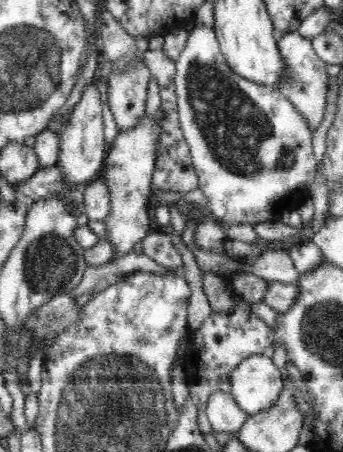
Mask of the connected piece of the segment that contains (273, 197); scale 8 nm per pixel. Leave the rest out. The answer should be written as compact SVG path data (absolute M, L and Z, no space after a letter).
M196 24L189 34L187 43L182 49L182 52L177 57L176 61L176 73L174 75L174 85L176 88L176 99L178 103L178 118L179 123L184 133L184 138L189 144L190 152L192 155L192 162L194 170L198 176L198 189L203 191L204 196L208 201L207 215L213 220L225 221L228 226L241 226L250 225L256 226L260 223L274 223L281 221L281 213L283 211L293 211L301 207L307 200L311 199L309 194L309 186L315 179L317 173L317 161L315 160L315 153L311 143L313 143L312 133L309 130L309 124L307 120L303 118L303 114L299 110L295 109L295 104L286 99L277 88L271 88L271 86L263 87L253 82L247 82L245 78L237 75L223 57L220 52L219 42L215 37L214 31L203 25Z

